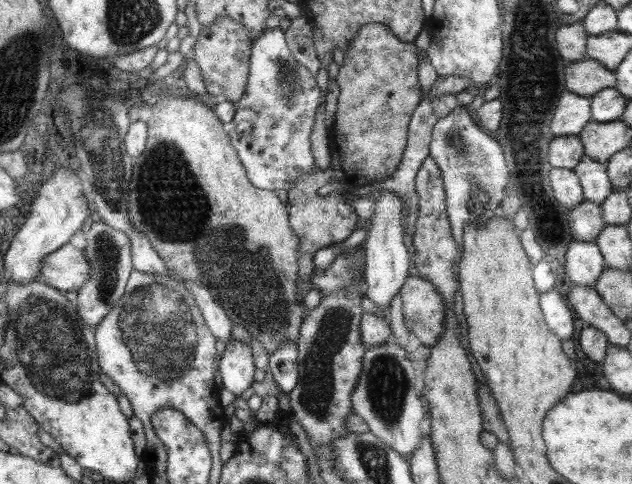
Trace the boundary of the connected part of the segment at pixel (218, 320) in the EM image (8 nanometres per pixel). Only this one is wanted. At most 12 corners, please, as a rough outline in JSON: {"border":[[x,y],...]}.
{"border":[[184,283],[195,297],[215,338],[227,343],[233,322],[208,287]]}

